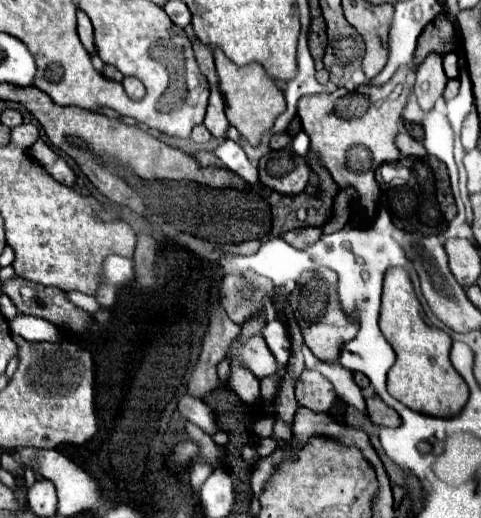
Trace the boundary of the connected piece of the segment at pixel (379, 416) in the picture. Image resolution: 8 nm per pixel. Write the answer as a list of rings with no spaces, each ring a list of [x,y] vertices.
[[[372,395],[366,399],[366,411],[372,423],[382,425],[382,427],[398,427],[400,425],[400,415],[390,409],[378,395]]]

